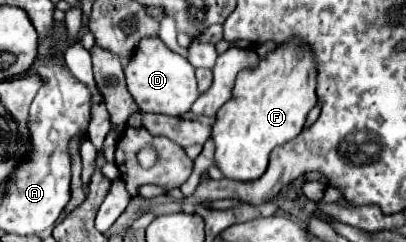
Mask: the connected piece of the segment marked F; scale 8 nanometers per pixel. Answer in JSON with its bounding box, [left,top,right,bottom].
[213,39,317,179]

